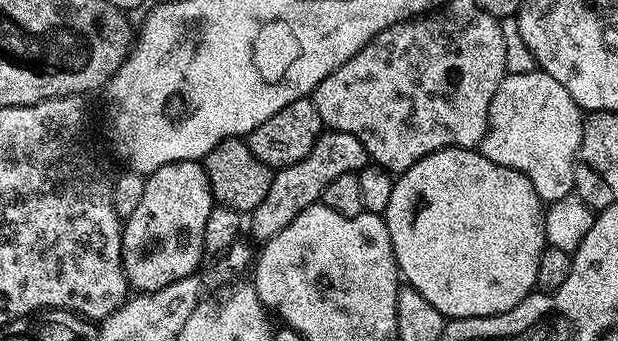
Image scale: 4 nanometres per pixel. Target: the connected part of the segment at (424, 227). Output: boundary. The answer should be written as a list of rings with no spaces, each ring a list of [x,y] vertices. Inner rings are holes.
[[[449,146],[443,150],[432,152],[424,156],[412,168],[403,170],[394,179],[392,197],[388,199],[388,208],[385,212],[386,227],[394,245],[394,255],[398,261],[399,275],[404,279],[405,285],[411,286],[432,308],[442,313],[442,317],[451,318],[479,318],[482,314],[482,290],[490,290],[490,274],[526,274],[526,246],[530,246],[530,218],[534,214],[544,214],[544,203],[539,198],[536,188],[520,172],[512,168],[504,168],[492,160],[488,160],[477,149],[465,146]]]

